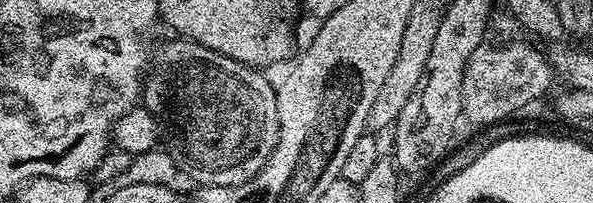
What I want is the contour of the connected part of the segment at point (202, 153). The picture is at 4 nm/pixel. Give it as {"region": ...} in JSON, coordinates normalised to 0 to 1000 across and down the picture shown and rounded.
{"region":[[[307,182],[293,197],[297,212],[282,212],[268,251],[268,276],[260,276],[258,325],[253,335],[251,379],[243,384],[238,433],[238,507],[246,527],[251,562],[261,586],[263,611],[272,631],[272,685],[278,709],[278,739],[288,764],[304,847],[310,867],[314,857],[329,897],[329,911],[346,921],[398,921],[408,901],[417,901],[422,882],[430,882],[433,852],[440,852],[440,833],[447,813],[447,793],[454,793],[454,773],[460,754],[460,734],[470,690],[470,601],[467,596],[467,498],[464,493],[464,453],[467,443],[462,404],[455,409],[442,345],[432,340],[428,325],[417,325],[403,310],[384,271],[373,271],[369,256],[342,232],[336,212],[324,212]]]}

